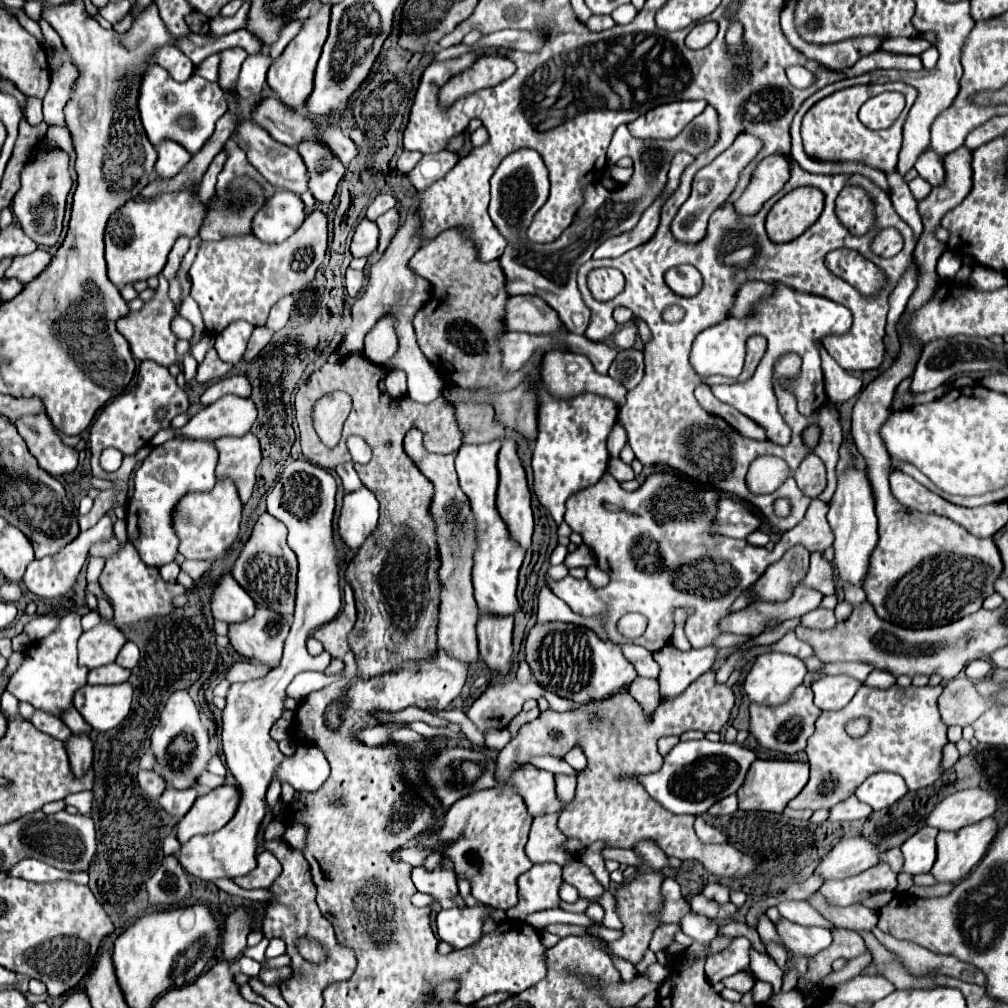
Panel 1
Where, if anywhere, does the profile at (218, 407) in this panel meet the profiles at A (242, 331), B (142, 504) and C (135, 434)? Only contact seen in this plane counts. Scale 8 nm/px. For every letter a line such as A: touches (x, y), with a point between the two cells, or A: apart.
A: apart
B: touches (185, 438)
C: touches (155, 433)

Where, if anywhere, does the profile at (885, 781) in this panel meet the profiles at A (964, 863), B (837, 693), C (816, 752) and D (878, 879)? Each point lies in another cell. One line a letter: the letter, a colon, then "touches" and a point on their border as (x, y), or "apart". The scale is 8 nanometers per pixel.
A: apart
B: apart
C: touches (884, 771)
D: apart

